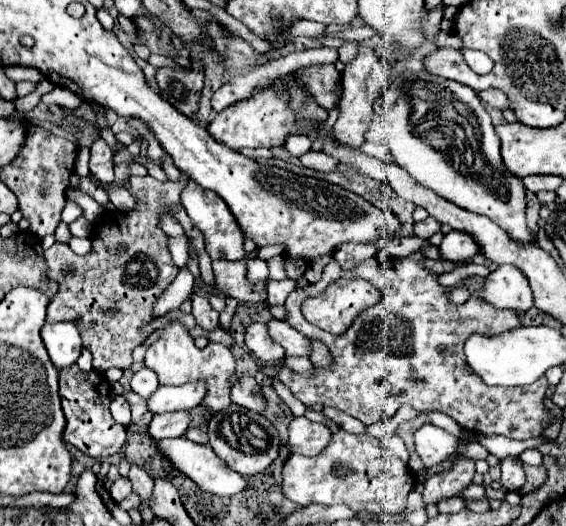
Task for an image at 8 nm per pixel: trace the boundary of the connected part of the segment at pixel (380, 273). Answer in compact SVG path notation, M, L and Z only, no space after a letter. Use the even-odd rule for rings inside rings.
M415 251L407 257L399 257L399 259L381 259L381 257L369 257L365 261L361 261L357 267L353 269L341 269L337 259L331 259L329 265L324 268L322 277L317 283L312 283L303 291L293 291L287 301L285 301L285 323L289 323L291 327L295 327L297 331L305 333L309 339L319 339L323 341L329 351L333 353L333 367L331 369L315 369L315 375L309 377L297 377L293 375L289 369L283 365L278 371L277 379L281 379L291 391L293 395L303 401L307 407L313 407L315 403L321 405L329 405L335 407L359 421L363 421L365 425L383 421L383 419L391 419L395 415L395 411L401 405L411 405L417 411L443 411L449 417L453 417L463 429L467 431L475 431L481 435L503 435L509 439L531 439L531 437L539 437L543 433L543 427L547 425L547 415L545 415L545 407L543 407L543 397L547 391L547 377L539 377L535 383L529 383L527 387L489 387L483 383L483 379L479 379L479 375L475 375L465 361L463 355L463 343L469 335L473 333L485 333L485 335L498 335L503 331L521 326L518 314L513 310L495 309L489 307L489 303L483 303L483 299L479 299L479 287L483 287L483 277L479 275L471 275L461 279L463 287L467 287L467 291L471 291L471 299L467 299L467 303L463 305L455 305L447 299L447 291L451 291L451 287L445 287L439 283L439 275L435 275L433 271L429 271L423 265L423 259L427 259L421 251ZM340 277L361 277L371 281L379 291L381 291L381 299L379 303L375 303L373 307L369 307L367 311L363 311L359 315L359 319L355 323L351 323L351 327L345 331L345 335L331 335L329 331L323 331L311 323L307 323L307 319L301 313L301 305L308 297L315 297L322 293L329 283Z

